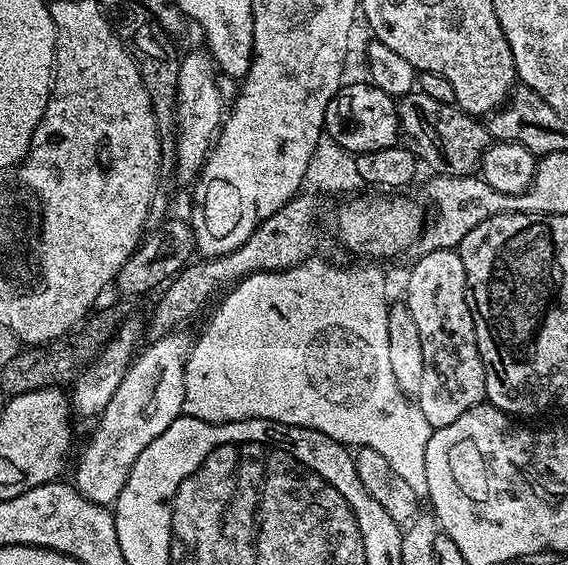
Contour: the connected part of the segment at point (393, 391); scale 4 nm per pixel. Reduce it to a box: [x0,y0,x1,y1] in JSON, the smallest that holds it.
[182,259,431,499]

